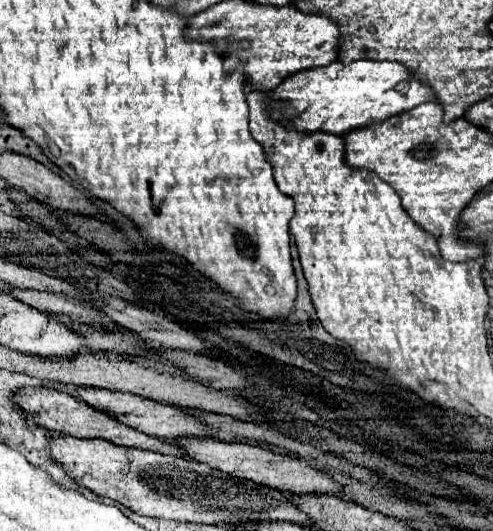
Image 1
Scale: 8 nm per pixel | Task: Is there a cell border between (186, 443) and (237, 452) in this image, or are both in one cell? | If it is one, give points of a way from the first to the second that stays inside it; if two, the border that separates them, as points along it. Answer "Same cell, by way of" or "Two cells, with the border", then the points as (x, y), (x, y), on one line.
Same cell, by way of (211, 452)

